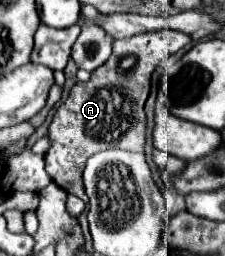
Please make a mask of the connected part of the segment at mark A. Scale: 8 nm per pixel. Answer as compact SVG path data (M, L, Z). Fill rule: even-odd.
M152 31L146 35L134 35L130 39L114 41L110 59L102 67L92 71L90 81L88 83L76 83L72 87L66 103L56 111L56 115L48 127L48 137L52 139L52 147L46 153L46 171L58 187L62 187L66 193L72 193L72 195L76 195L88 203L88 197L84 193L82 173L84 173L86 161L94 153L104 151L104 149L126 149L126 151L144 153L144 145L146 145L144 103L146 103L148 91L150 91L150 75L168 55L174 55L176 51L180 51L190 41L192 41L190 35L186 35L182 31Z

